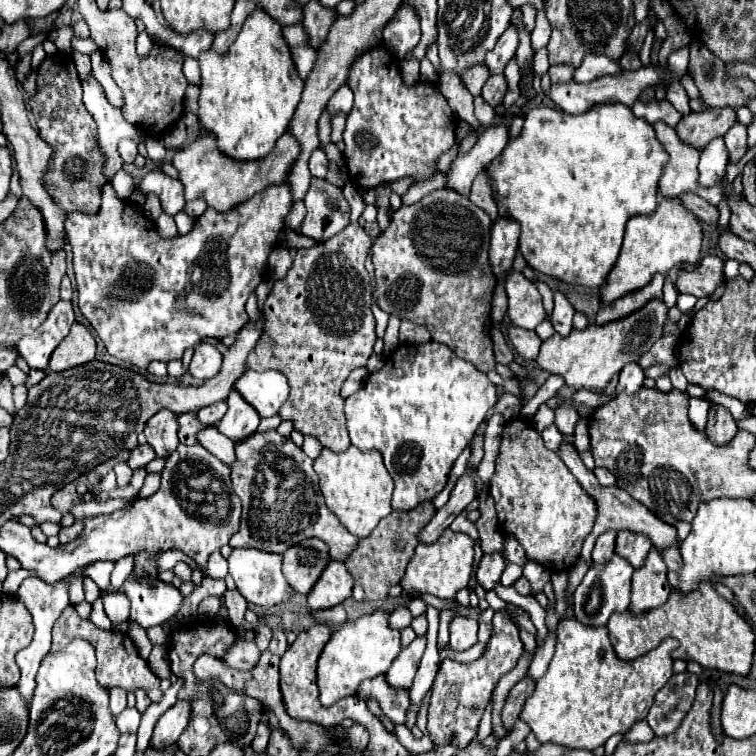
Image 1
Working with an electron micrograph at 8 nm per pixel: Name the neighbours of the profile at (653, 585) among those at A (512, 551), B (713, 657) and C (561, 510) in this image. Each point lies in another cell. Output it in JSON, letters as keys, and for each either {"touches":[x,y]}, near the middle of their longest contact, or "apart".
{"A":"apart","B":{"touches":[651,608]},"C":"apart"}

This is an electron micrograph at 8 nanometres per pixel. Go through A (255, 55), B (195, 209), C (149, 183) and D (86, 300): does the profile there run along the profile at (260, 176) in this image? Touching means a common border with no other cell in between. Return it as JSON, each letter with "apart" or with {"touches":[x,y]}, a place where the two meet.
{"A":{"touches":[228,155]},"B":{"touches":[202,198]},"C":{"touches":[183,189]},"D":{"touches":[246,199]}}

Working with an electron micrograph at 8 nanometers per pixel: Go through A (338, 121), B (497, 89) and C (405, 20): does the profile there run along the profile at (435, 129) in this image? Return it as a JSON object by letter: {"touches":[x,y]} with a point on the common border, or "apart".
{"A":{"touches":[344,127]},"B":"apart","C":{"touches":[387,49]}}

